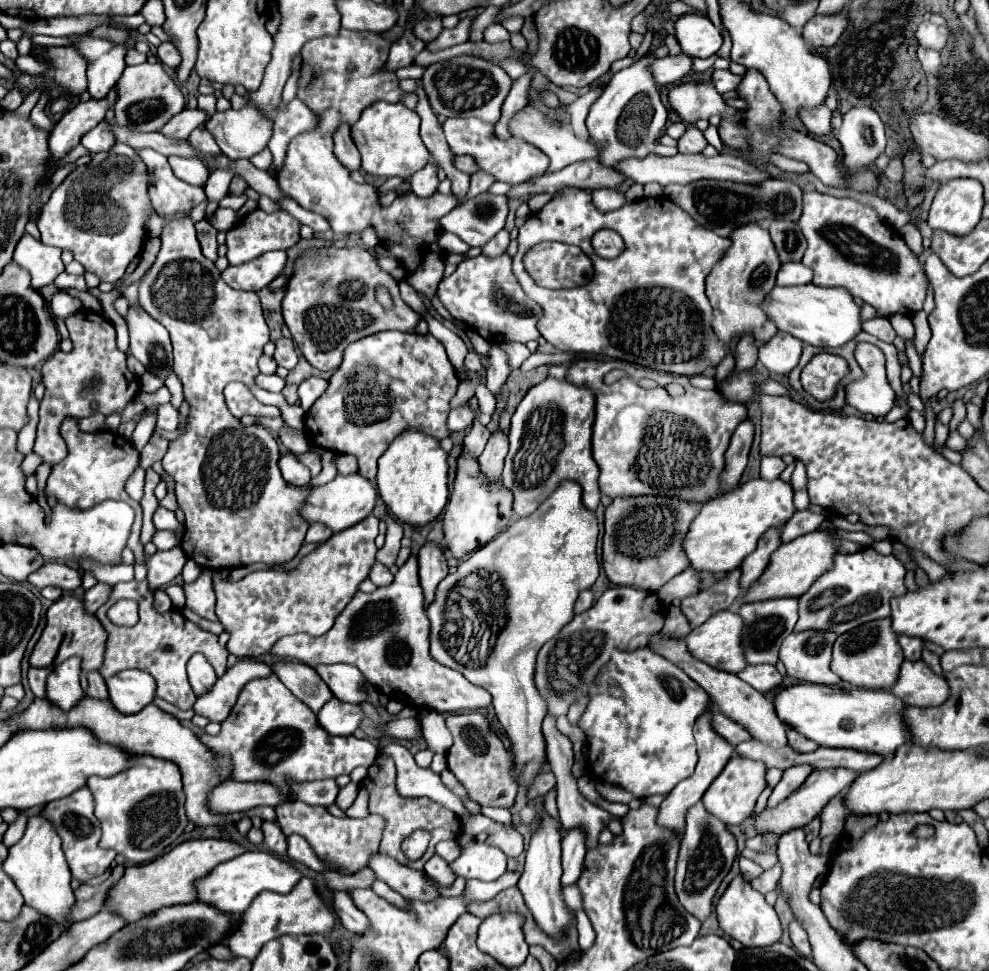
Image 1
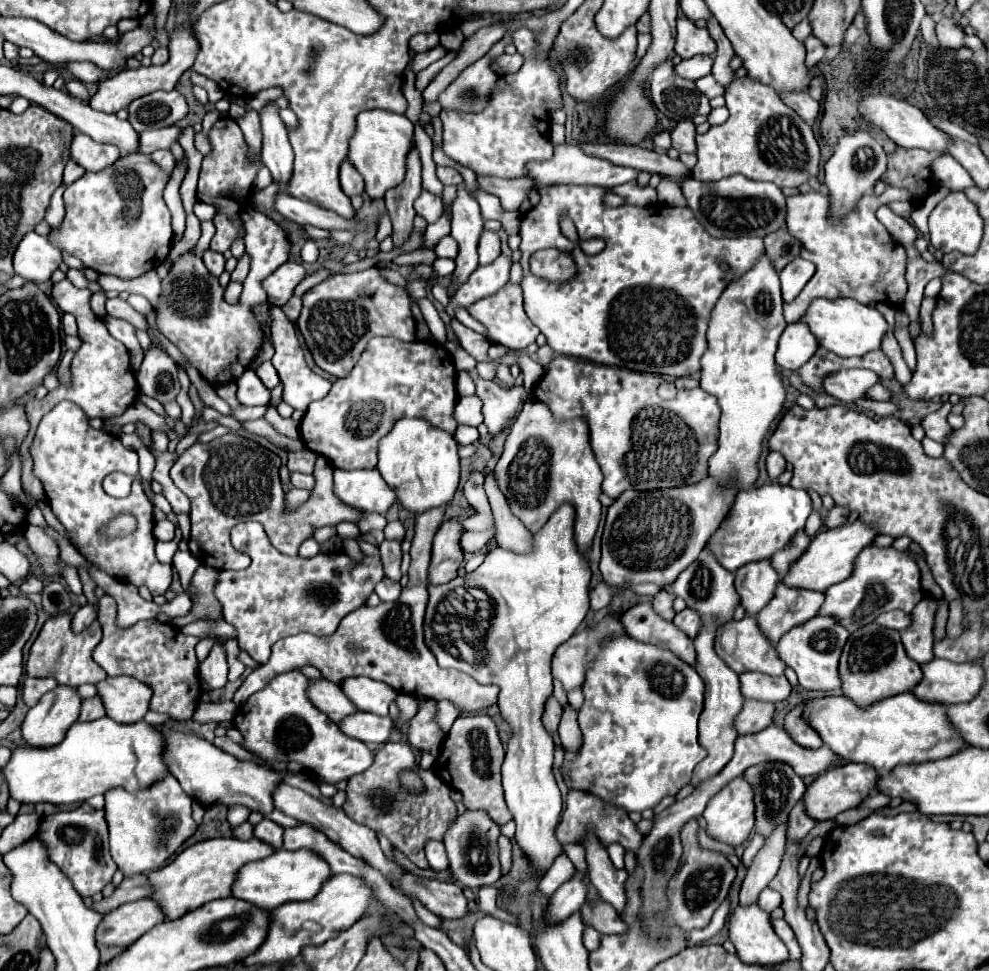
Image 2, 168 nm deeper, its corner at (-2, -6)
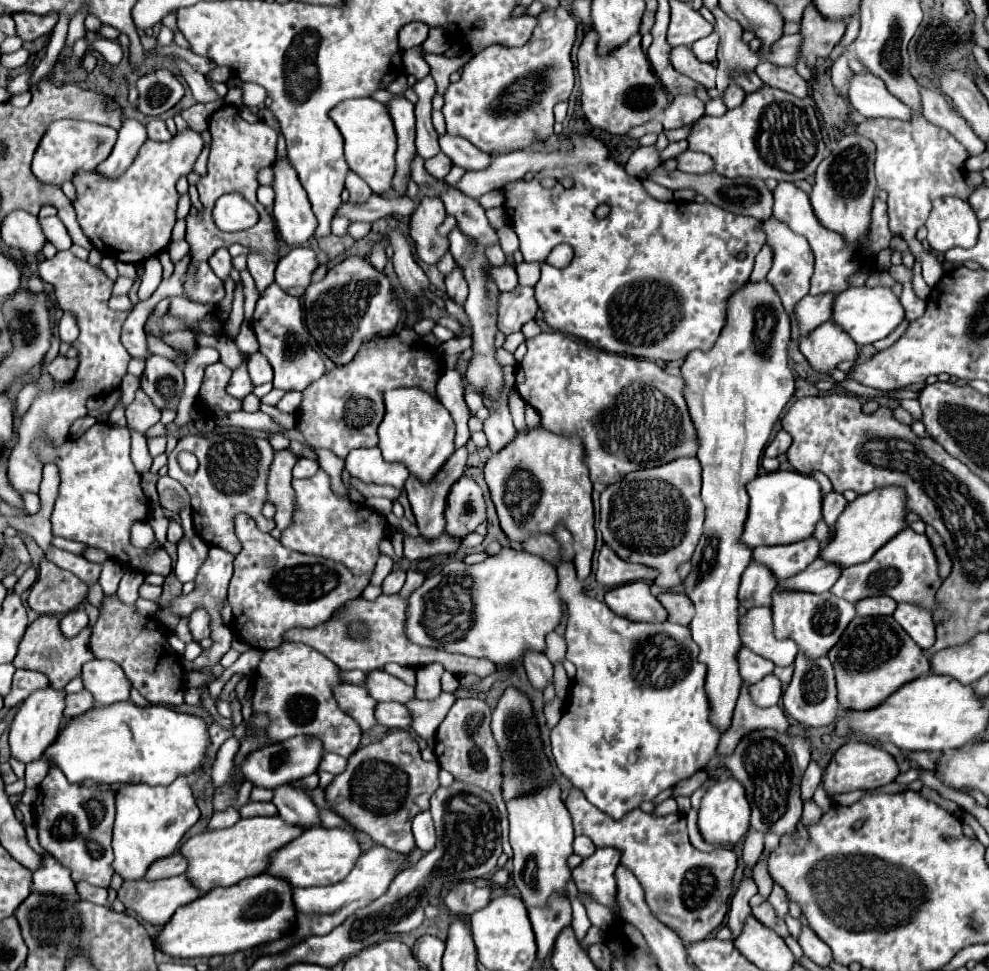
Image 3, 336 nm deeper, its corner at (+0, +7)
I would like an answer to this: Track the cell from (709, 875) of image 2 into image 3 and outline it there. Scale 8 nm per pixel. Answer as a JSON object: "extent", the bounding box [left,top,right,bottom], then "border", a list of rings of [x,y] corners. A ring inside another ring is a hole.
{"extent":[566,789,736,947],"border":[[[572,789],[566,799],[566,807],[572,815],[576,835],[590,837],[596,847],[614,847],[622,853],[622,865],[628,867],[642,883],[646,903],[654,917],[674,929],[686,947],[706,939],[722,923],[728,911],[728,897],[732,893],[736,855],[730,849],[714,849],[710,853],[694,849],[688,841],[684,813],[660,817],[634,809],[624,819],[616,821],[596,809],[578,789]]]}

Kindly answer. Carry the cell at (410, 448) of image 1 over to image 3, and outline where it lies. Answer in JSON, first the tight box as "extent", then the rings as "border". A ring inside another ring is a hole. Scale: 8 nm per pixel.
{"extent":[378,387,454,481],"border":[[[398,387],[384,393],[386,415],[378,427],[378,447],[386,461],[398,461],[420,481],[430,481],[454,453],[454,421],[448,409],[418,387]]]}

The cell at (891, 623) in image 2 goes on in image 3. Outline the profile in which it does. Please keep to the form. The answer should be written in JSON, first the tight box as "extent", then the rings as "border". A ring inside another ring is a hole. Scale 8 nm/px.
{"extent":[856,595,896,617],"border":[[[886,595],[866,597],[856,603],[856,615],[862,617],[878,617],[878,615],[892,615],[896,609],[896,601]]]}

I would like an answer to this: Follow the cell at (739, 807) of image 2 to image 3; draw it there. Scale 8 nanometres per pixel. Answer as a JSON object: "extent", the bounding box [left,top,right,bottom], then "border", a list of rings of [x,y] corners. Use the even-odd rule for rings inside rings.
{"extent":[698,777,750,845],"border":[[[726,777],[716,781],[708,787],[706,795],[702,797],[700,811],[698,811],[698,829],[706,843],[712,845],[736,845],[750,827],[750,805],[746,801],[746,793],[742,785],[734,777]]]}

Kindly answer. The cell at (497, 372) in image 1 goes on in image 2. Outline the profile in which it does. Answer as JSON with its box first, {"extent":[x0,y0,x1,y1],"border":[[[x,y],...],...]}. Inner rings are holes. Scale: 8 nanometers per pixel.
{"extent":[476,378,528,436],"border":[[[476,378],[476,394],[484,402],[484,424],[492,436],[498,436],[506,424],[516,416],[518,406],[528,398],[526,390],[504,390],[496,382]]]}

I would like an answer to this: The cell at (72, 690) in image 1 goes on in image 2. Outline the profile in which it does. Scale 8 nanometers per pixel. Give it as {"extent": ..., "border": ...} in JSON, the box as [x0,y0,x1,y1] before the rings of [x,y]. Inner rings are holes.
{"extent":[22,684,82,746],"border":[[[58,684],[30,708],[22,722],[22,736],[30,746],[54,746],[80,716],[82,698],[74,686]]]}

